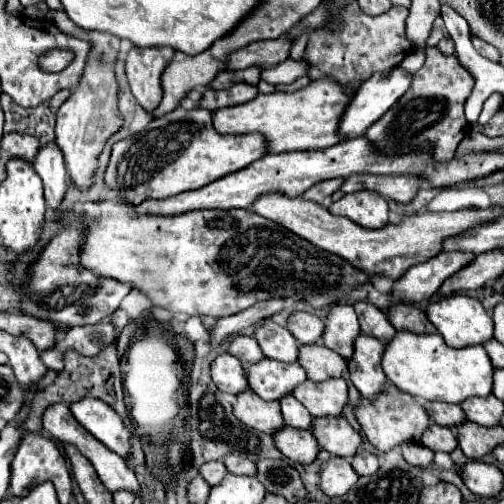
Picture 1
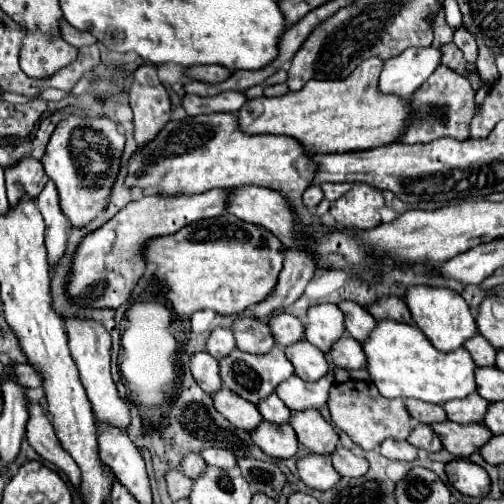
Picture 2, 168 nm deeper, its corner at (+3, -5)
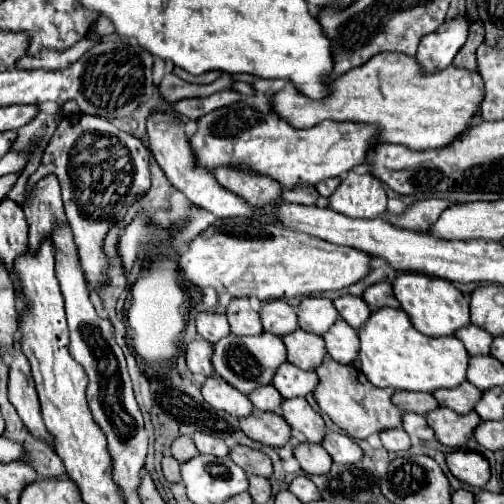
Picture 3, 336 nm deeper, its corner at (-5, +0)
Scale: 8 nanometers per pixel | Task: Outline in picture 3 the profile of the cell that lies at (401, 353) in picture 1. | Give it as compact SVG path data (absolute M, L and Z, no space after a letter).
M400 308L374 310L358 330L360 370L378 388L432 392L436 388L454 388L466 380L468 352L456 336L428 338L408 322Z

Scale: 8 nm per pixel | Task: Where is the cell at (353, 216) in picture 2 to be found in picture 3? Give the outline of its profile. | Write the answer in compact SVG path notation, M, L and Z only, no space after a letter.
M350 170L328 200L328 208L350 218L378 218L386 212L386 190L372 174L360 176Z

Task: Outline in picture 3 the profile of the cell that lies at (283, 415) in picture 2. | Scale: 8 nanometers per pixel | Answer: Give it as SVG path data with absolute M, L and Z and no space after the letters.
M272 384L260 386L260 388L252 390L252 392L248 394L248 398L250 398L250 402L254 404L254 408L264 410L264 412L274 412L274 410L278 410L278 408L280 408L280 402L282 402L278 390L276 390Z

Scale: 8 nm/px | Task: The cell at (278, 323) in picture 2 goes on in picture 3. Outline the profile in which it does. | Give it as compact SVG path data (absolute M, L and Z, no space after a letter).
M284 300L264 302L264 306L260 308L260 320L262 320L264 332L278 334L278 336L284 336L298 328L296 310Z

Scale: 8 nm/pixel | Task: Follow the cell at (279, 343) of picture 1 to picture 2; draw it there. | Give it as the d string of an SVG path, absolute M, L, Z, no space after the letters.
M240 317L234 321L234 337L240 351L252 353L252 355L266 355L276 345L268 323L256 319L256 317Z

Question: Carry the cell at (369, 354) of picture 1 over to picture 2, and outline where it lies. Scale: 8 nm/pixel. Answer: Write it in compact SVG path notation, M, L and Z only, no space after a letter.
M344 335L344 339L336 341L336 347L332 347L330 359L334 365L346 371L366 369L366 353L362 349L362 343L352 339L350 335Z

